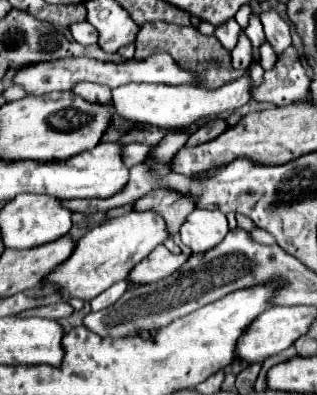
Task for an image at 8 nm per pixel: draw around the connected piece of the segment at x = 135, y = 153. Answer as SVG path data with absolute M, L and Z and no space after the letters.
M137 142L125 144L123 148L125 148L125 150L123 150L123 158L125 158L125 160L123 160L123 162L129 164L129 168L131 168L133 164L143 162L145 156L147 156L147 152L149 152L149 146L147 146L147 144L137 144Z

